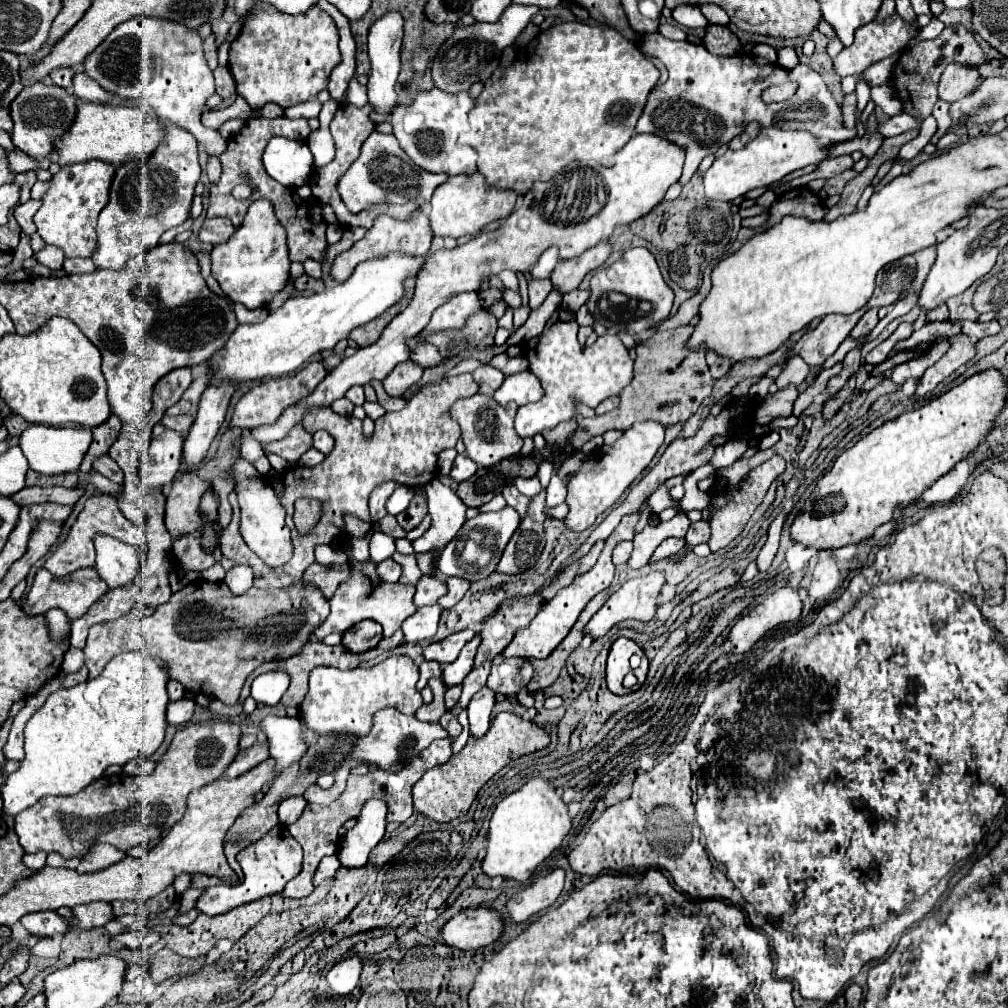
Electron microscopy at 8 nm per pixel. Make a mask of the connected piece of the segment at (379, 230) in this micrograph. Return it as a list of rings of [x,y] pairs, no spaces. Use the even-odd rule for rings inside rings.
[[[416,212],[416,216],[412,216],[412,220],[406,220],[406,222],[392,220],[390,216],[378,216],[376,224],[368,230],[368,234],[362,240],[358,240],[350,250],[346,250],[346,252],[342,252],[334,258],[334,262],[330,266],[330,276],[336,282],[344,282],[352,276],[354,268],[360,262],[366,262],[366,260],[372,260],[372,258],[382,258],[388,252],[408,252],[412,256],[424,256],[430,250],[432,238],[434,238],[434,234],[432,234],[428,216],[424,212]]]

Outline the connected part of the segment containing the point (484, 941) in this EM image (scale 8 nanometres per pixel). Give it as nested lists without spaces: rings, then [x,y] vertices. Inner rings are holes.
[[[468,908],[458,912],[442,928],[442,940],[460,950],[476,950],[494,944],[504,932],[500,912],[490,908]]]

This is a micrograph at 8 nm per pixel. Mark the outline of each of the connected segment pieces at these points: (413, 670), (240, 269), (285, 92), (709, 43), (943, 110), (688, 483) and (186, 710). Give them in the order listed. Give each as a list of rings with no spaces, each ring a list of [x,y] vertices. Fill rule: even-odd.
[[[390,656],[372,668],[354,670],[320,666],[310,672],[310,692],[300,706],[300,716],[318,734],[346,732],[364,736],[374,724],[374,714],[382,708],[392,706],[406,716],[414,716],[414,712],[422,706],[422,696],[416,690],[416,682],[418,666],[410,656]]]
[[[256,200],[244,218],[244,224],[232,234],[228,242],[214,246],[210,258],[212,276],[218,280],[220,288],[230,300],[240,302],[246,308],[262,308],[270,304],[274,294],[278,294],[288,284],[290,276],[286,230],[274,216],[272,202]]]
[[[258,2],[256,8],[250,12],[250,16],[244,20],[240,36],[230,46],[228,68],[236,80],[238,94],[244,96],[244,100],[252,110],[260,110],[268,102],[274,102],[282,108],[290,108],[294,104],[316,98],[316,94],[328,86],[330,72],[340,62],[342,62],[342,54],[338,50],[338,30],[334,20],[322,8],[312,6],[308,12],[300,16],[290,16],[272,8],[272,4]]]
[[[708,24],[702,44],[706,46],[708,52],[712,52],[716,56],[732,56],[732,54],[736,56],[736,54],[742,52],[740,40],[730,32],[728,26]]]
[[[938,100],[934,105],[932,115],[937,121],[938,130],[936,134],[931,138],[930,142],[936,145],[939,139],[946,133],[952,123],[952,119],[949,114],[950,104],[943,100]]]
[[[706,464],[700,468],[697,468],[684,478],[683,486],[685,489],[685,494],[680,501],[682,511],[702,511],[709,505],[710,496],[706,492],[699,491],[697,483],[700,480],[713,475],[716,471],[717,470],[712,465]]]
[[[182,698],[170,701],[167,706],[166,718],[169,725],[178,726],[190,721],[195,708],[195,701]]]

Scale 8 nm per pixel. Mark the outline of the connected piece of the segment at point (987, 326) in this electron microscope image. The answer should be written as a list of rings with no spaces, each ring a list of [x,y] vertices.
[[[992,320],[992,322],[960,322],[960,324],[962,324],[962,334],[970,336],[972,340],[980,340],[984,336],[998,334],[1002,330],[996,320]]]

